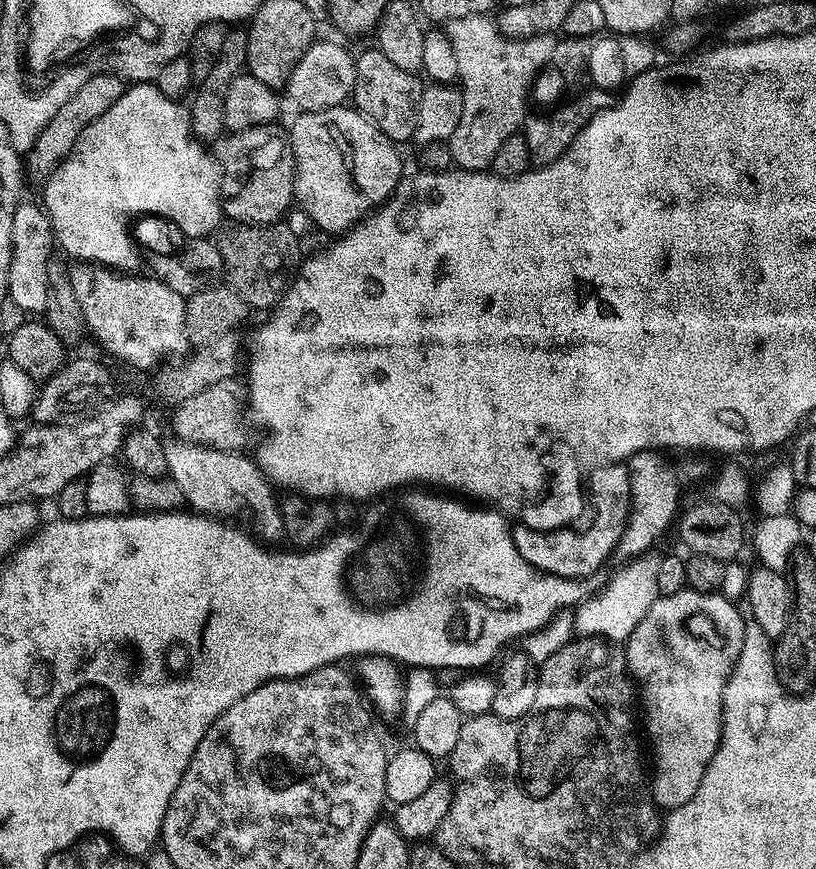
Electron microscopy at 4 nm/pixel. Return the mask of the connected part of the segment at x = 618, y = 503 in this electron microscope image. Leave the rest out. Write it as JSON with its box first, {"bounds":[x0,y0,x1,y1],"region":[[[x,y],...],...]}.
{"bounds":[512,463,632,578],"region":[[[627,463],[601,464],[599,468],[591,469],[586,476],[586,492],[590,504],[596,507],[596,517],[585,532],[573,530],[553,530],[543,532],[530,528],[520,522],[512,528],[514,546],[518,546],[518,554],[526,558],[535,568],[540,568],[552,576],[567,576],[569,578],[585,578],[591,572],[599,570],[604,559],[620,543],[620,535],[624,523],[628,521],[628,510],[632,507],[632,491],[628,477]]]}

